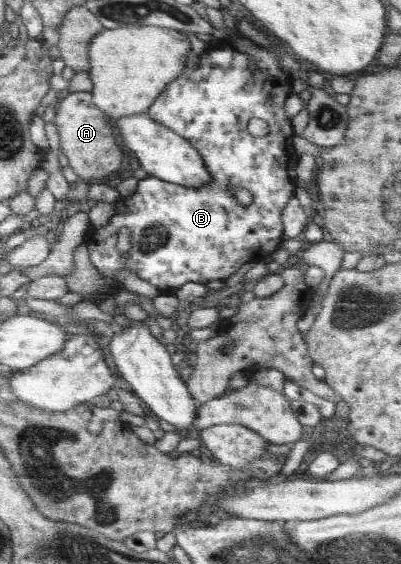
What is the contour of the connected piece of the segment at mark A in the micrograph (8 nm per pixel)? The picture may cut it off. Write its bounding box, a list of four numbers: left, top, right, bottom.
[53,92,122,181]

